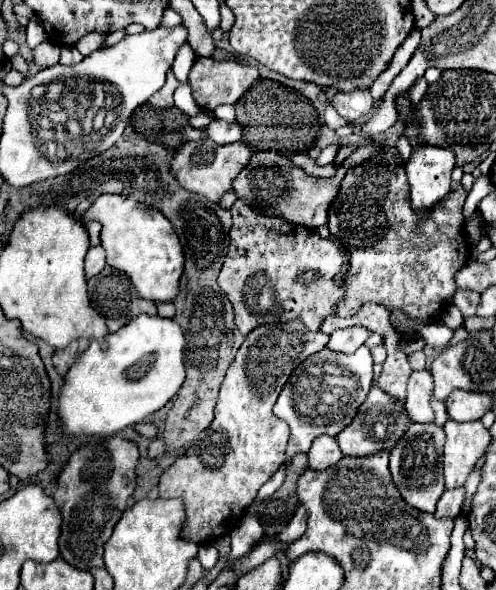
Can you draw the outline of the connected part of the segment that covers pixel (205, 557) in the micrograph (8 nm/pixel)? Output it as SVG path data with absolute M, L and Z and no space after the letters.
M202 545L198 549L198 561L202 563L202 567L208 571L218 563L218 551L212 545Z

